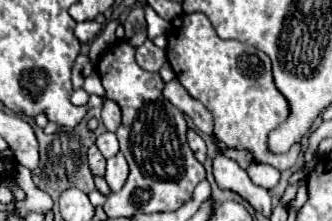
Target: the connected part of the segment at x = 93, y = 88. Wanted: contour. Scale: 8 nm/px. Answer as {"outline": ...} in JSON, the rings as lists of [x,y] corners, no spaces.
{"outline":[[[93,72],[91,76],[87,76],[87,78],[85,78],[83,90],[85,90],[87,94],[97,94],[97,96],[105,94],[105,88],[103,88],[103,84],[101,84],[101,80],[99,80],[99,74],[97,74],[97,72]]]}

